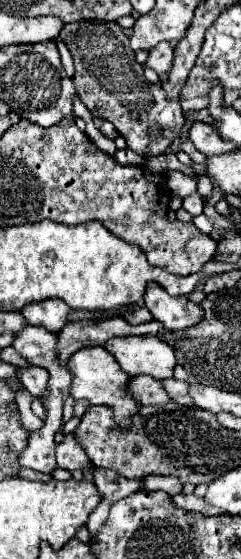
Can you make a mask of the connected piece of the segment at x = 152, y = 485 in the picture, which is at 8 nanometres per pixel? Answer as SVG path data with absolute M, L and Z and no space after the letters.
M148 476L144 478L140 490L148 490L148 492L164 490L166 494L178 494L182 490L182 482L174 476Z

